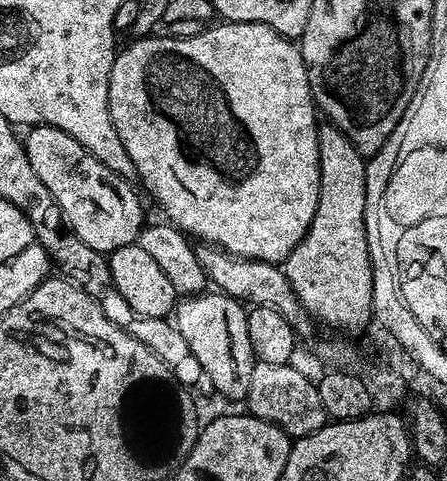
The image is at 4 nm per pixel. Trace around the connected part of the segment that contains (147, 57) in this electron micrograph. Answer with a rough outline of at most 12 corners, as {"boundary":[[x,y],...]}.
{"boundary":[[120,50],[107,108],[196,240],[282,264],[319,196],[302,50]]}

